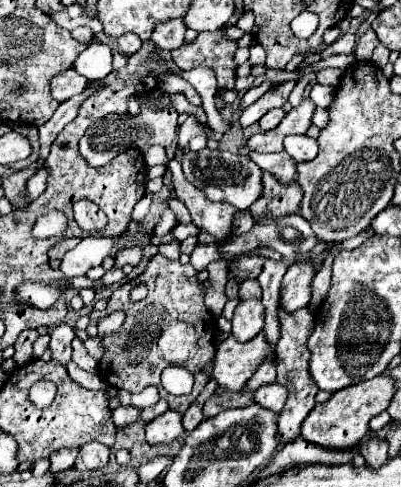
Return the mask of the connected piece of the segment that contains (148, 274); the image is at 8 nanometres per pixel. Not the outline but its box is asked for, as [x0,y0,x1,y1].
[87,255,215,413]

